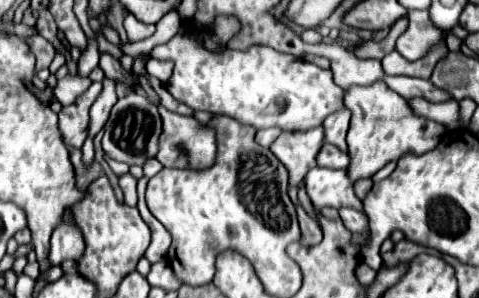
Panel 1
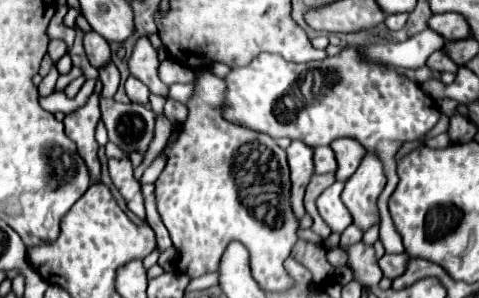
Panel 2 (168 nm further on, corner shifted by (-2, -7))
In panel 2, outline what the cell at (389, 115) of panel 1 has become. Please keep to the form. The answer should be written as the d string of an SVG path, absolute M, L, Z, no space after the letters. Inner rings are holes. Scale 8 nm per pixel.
M366 153L358 171L346 181L342 191L342 201L354 217L354 223L362 227L362 231L380 223L378 213L378 197L384 191L386 177L382 171L382 163L372 153Z

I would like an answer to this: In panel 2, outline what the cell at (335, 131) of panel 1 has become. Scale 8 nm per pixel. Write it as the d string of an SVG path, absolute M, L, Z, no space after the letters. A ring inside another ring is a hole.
M336 139L330 147L336 153L338 161L336 179L344 183L346 179L350 179L354 169L358 169L358 163L362 163L362 155L366 155L366 149L354 139Z

